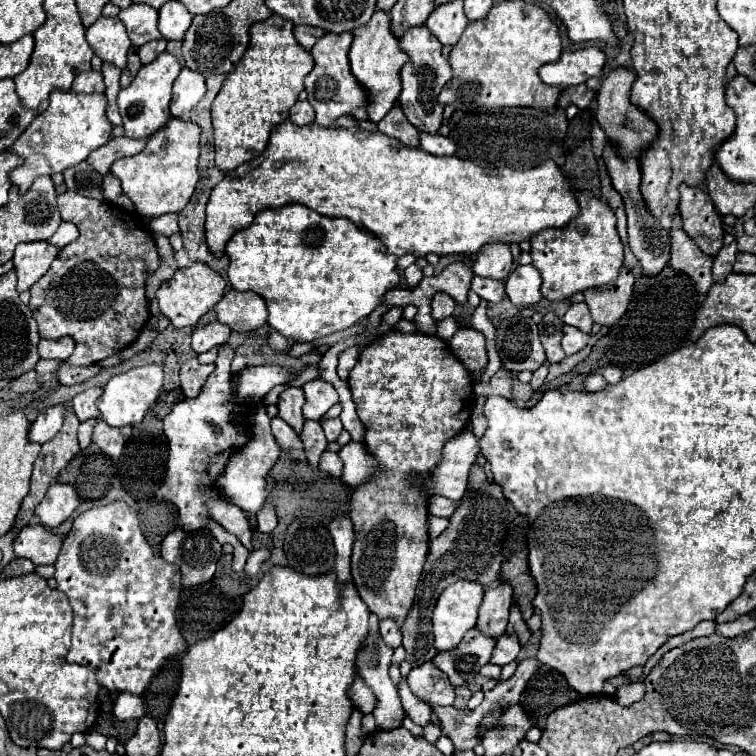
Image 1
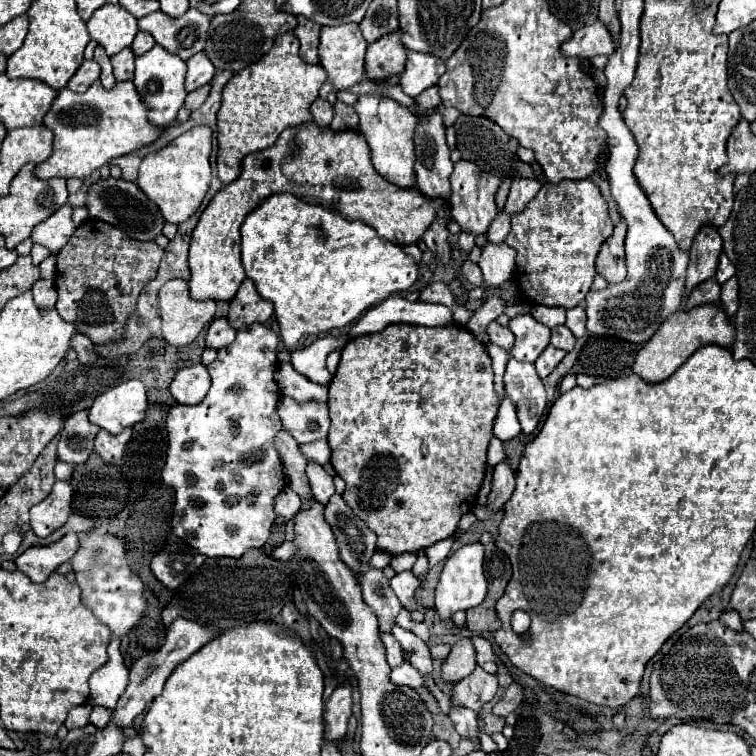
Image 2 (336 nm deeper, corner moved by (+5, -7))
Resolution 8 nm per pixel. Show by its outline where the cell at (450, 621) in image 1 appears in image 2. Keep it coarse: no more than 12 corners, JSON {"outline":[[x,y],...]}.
{"outline":[[483,545],[455,551],[435,589],[441,621],[487,595]]}

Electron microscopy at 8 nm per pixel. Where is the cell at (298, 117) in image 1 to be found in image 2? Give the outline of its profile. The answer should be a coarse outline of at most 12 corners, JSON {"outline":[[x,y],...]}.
{"outline":[[325,99],[311,105],[313,121],[327,127],[333,119],[333,105]]}

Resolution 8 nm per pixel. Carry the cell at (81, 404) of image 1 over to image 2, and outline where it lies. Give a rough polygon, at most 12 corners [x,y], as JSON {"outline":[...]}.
{"outline":[[87,411],[67,417],[59,461],[85,463],[99,427]]}

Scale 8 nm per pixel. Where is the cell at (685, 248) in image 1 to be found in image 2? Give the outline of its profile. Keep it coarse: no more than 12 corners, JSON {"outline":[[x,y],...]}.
{"outline":[[707,279],[683,297],[681,309],[717,303],[721,285]]}

